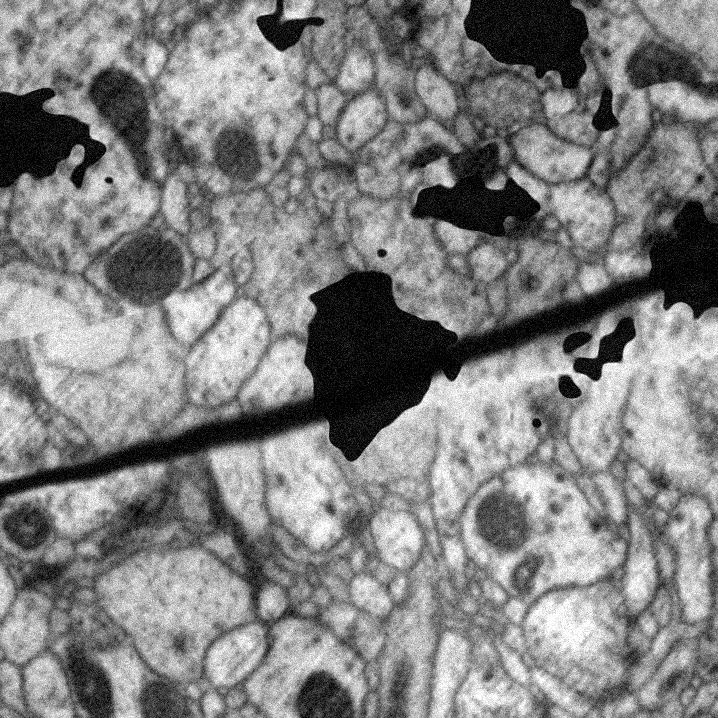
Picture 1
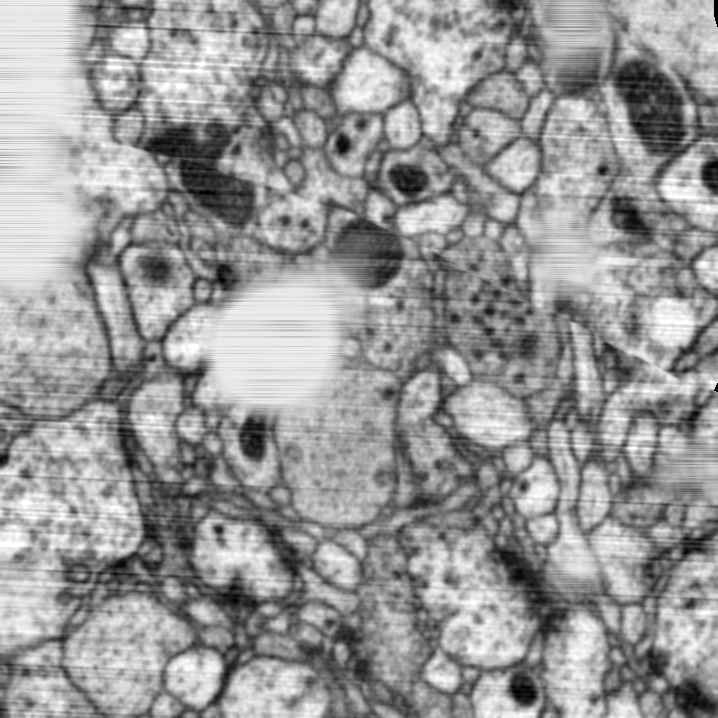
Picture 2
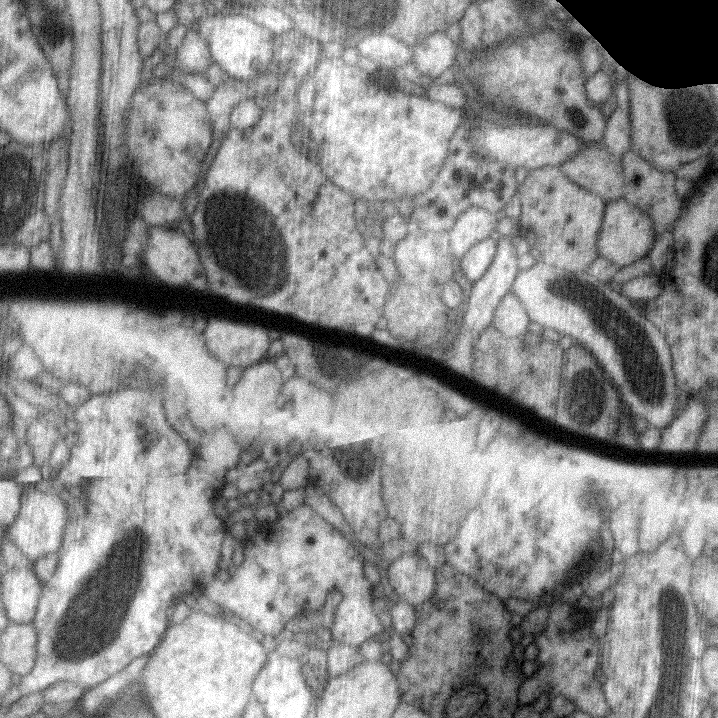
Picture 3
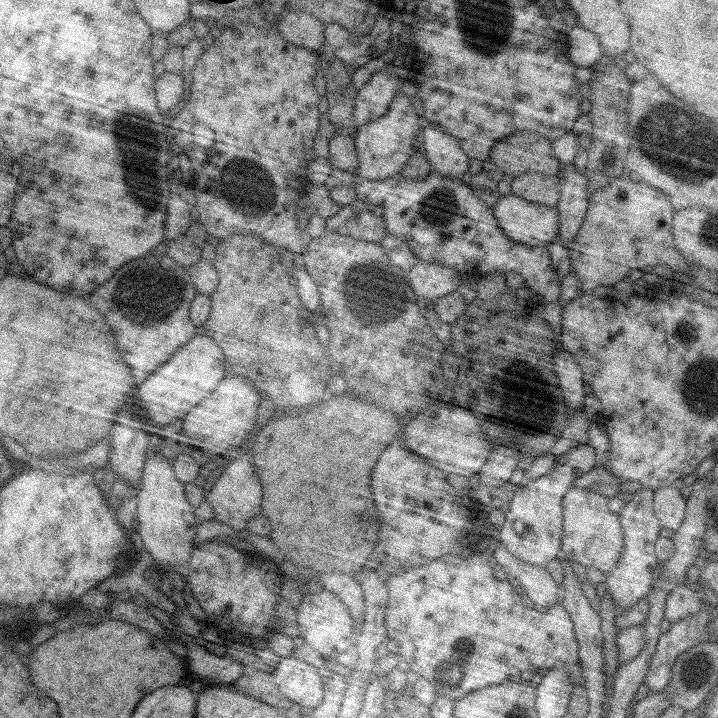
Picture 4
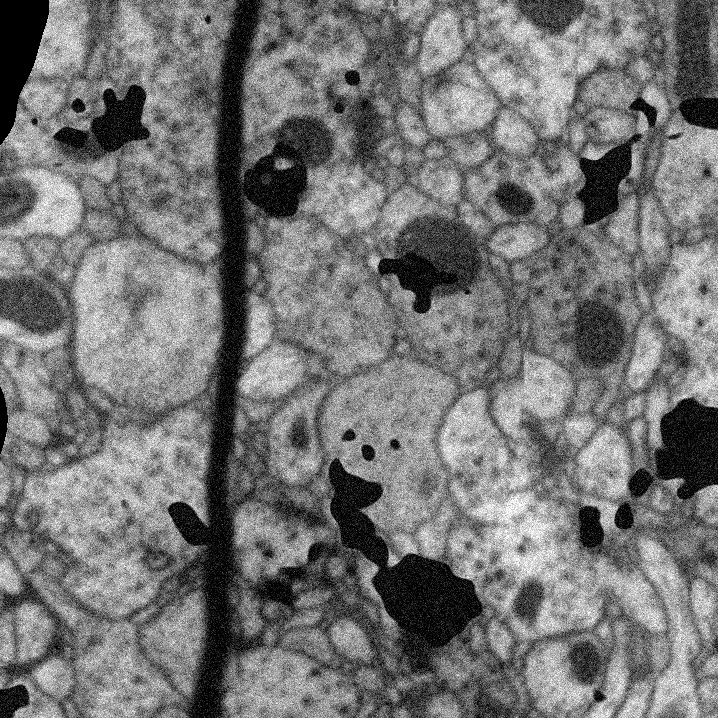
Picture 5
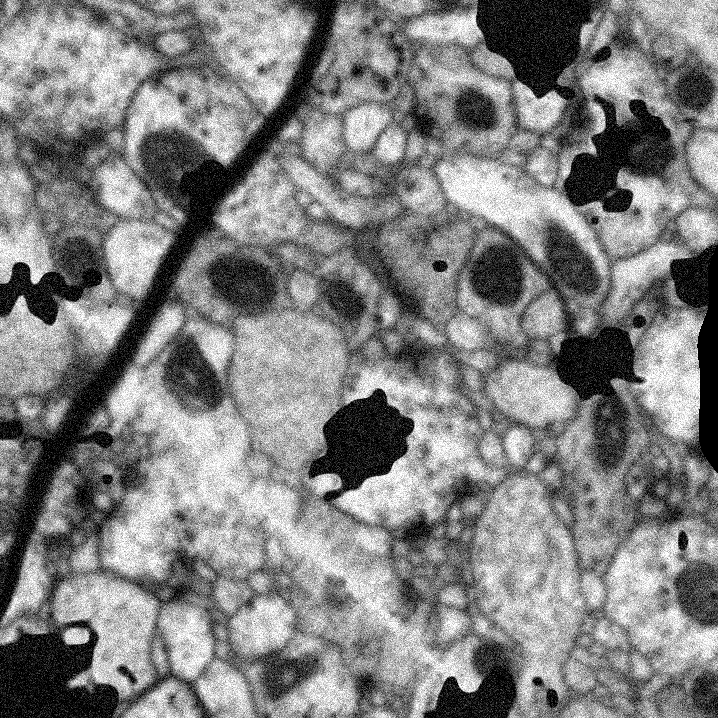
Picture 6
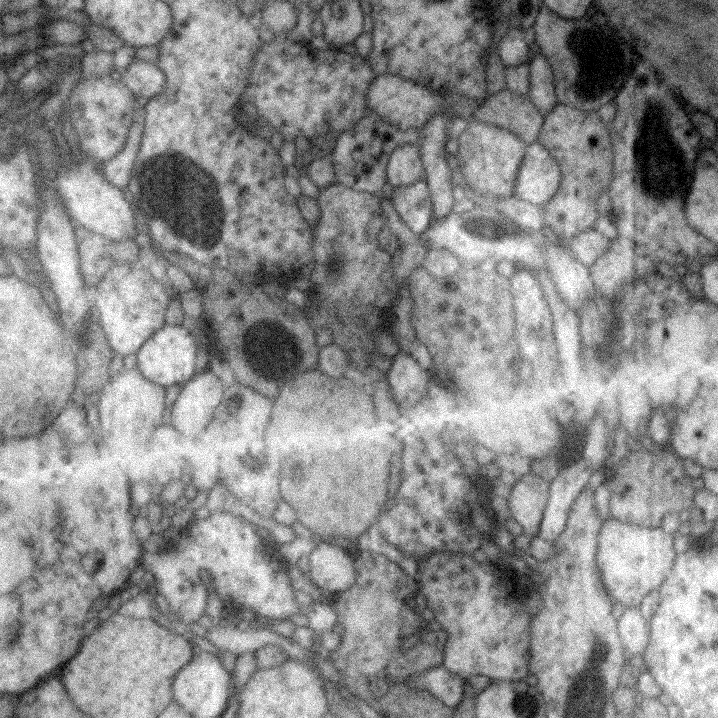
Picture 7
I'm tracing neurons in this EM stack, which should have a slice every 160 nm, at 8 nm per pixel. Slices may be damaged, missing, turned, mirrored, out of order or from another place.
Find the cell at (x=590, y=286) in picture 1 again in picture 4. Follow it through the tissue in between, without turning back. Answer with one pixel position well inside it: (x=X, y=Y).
(x=571, y=381)

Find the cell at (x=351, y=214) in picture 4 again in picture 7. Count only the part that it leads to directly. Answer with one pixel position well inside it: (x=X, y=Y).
(x=360, y=159)

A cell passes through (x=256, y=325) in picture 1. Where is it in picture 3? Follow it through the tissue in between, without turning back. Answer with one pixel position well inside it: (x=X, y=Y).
(x=237, y=335)

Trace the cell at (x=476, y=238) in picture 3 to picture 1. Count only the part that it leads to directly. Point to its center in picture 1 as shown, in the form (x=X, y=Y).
(x=438, y=97)

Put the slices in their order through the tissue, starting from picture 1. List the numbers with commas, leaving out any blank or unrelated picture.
1, 4, 5, 2, 7, 3, 6

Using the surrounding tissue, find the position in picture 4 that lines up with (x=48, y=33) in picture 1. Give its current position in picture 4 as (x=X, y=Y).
(x=65, y=58)

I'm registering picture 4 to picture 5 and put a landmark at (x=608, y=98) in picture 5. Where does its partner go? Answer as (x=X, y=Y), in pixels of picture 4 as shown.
(x=529, y=163)

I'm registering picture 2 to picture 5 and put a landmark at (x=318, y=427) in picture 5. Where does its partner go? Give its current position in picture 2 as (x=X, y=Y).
(x=271, y=431)

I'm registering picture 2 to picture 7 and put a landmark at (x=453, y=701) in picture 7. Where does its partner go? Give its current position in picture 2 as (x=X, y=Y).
(x=448, y=695)

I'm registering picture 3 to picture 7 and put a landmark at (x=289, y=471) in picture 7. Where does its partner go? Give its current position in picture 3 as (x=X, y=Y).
(x=388, y=476)

